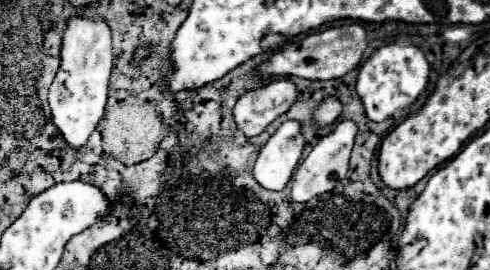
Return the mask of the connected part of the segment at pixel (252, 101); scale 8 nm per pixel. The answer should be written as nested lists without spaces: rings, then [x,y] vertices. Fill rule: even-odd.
[[[273,78],[267,84],[247,90],[245,94],[239,96],[235,108],[233,108],[233,118],[237,128],[245,134],[245,136],[257,136],[261,134],[275,118],[279,118],[281,114],[285,114],[295,102],[297,102],[297,86],[289,80],[289,78]]]

